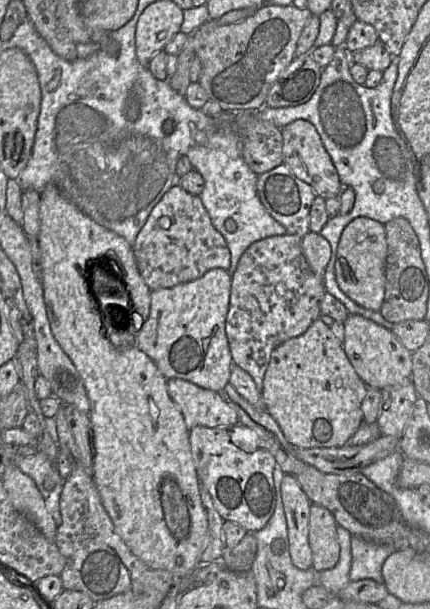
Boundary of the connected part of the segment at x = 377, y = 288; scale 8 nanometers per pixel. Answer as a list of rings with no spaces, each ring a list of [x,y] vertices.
[[[356,217],[343,229],[336,251],[335,278],[340,290],[357,305],[379,311],[384,298],[387,244],[385,227],[367,217]]]

